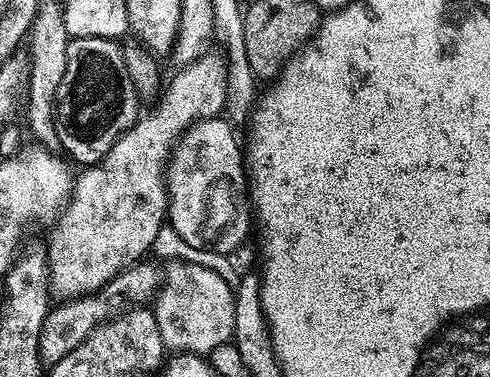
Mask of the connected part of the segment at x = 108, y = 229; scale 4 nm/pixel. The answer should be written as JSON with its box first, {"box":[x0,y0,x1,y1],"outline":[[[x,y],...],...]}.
{"box":[44,53,226,297],"outline":[[[207,53],[200,56],[196,61],[185,64],[178,69],[178,73],[171,79],[170,84],[166,87],[166,92],[162,95],[162,100],[151,109],[150,112],[139,114],[135,123],[133,123],[122,136],[112,145],[112,149],[108,149],[108,153],[98,162],[91,163],[85,168],[83,175],[79,174],[74,181],[74,190],[71,194],[69,203],[63,208],[58,222],[53,226],[50,237],[50,244],[44,247],[46,252],[46,262],[50,265],[50,285],[55,292],[58,291],[62,297],[77,297],[79,295],[88,295],[92,291],[98,290],[99,287],[105,285],[109,279],[114,279],[126,267],[139,262],[143,258],[145,251],[149,252],[156,241],[156,233],[160,233],[160,229],[168,219],[168,180],[166,177],[166,168],[170,161],[170,156],[174,150],[175,144],[185,135],[189,127],[193,127],[200,119],[212,119],[223,114],[222,106],[224,105],[224,89],[226,88],[226,65],[218,53]]]}

